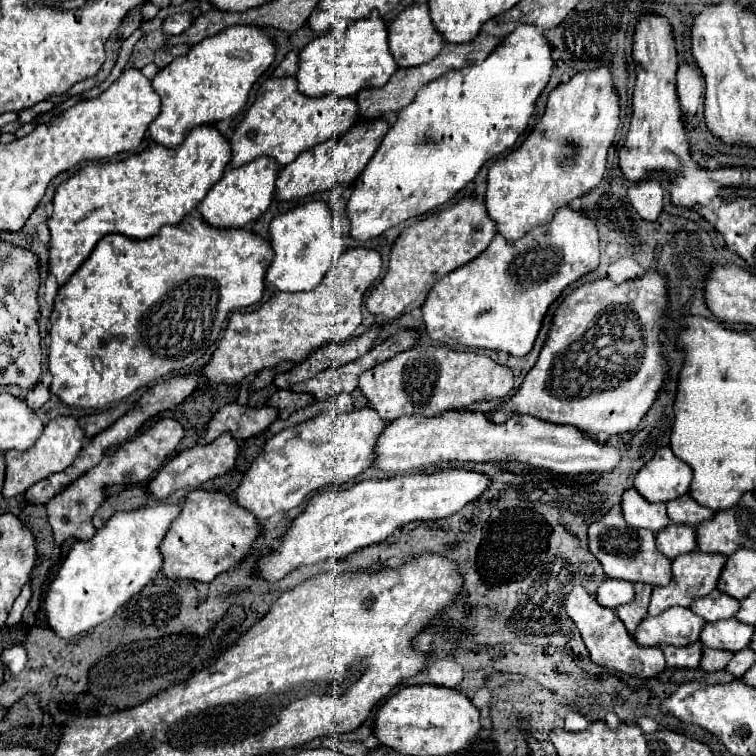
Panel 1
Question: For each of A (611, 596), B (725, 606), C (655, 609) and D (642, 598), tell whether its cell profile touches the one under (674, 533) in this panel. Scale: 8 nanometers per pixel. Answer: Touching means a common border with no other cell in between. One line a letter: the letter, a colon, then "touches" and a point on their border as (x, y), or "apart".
A: apart
B: apart
C: touches (684, 554)
D: apart

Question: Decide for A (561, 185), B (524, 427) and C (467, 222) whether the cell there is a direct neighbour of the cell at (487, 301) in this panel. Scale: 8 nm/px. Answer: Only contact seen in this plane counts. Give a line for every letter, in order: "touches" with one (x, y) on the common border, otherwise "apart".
A: touches (532, 229)
B: apart
C: touches (458, 267)

